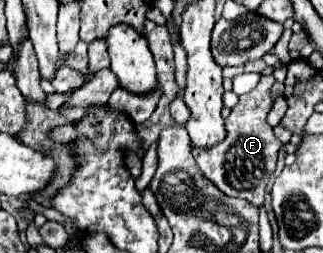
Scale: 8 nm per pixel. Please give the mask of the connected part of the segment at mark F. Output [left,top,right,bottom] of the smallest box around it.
[191,75,281,207]

